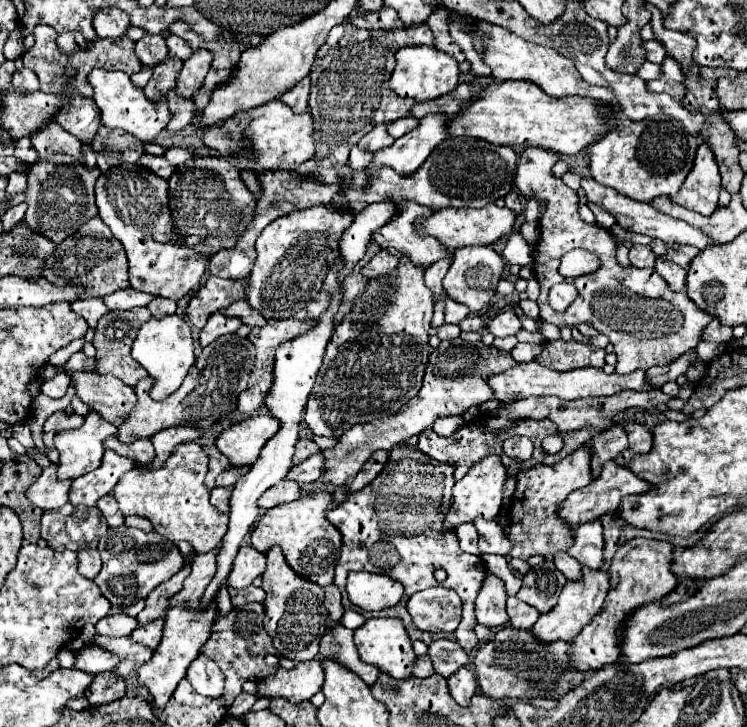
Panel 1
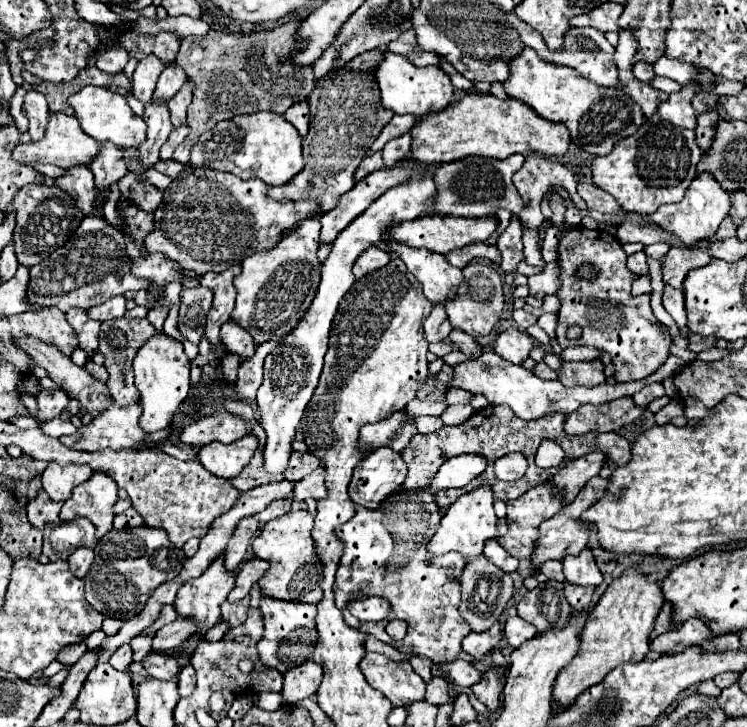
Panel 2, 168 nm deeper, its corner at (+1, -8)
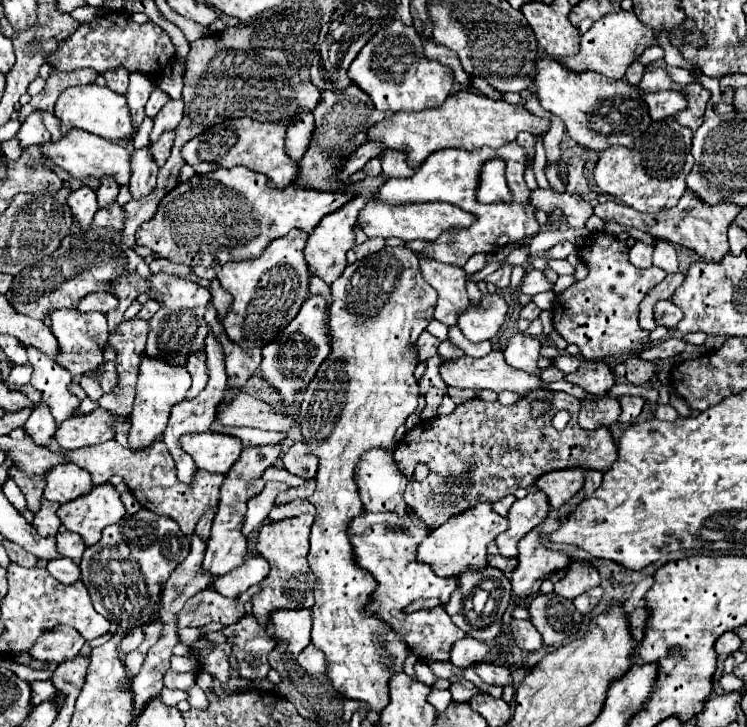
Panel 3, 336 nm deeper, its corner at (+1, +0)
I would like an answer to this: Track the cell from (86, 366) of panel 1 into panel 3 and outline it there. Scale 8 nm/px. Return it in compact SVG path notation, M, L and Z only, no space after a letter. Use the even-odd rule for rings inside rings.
M114 362L104 364L104 374L98 378L98 382L102 384L102 390L106 394L112 392L112 388L116 388L116 364Z

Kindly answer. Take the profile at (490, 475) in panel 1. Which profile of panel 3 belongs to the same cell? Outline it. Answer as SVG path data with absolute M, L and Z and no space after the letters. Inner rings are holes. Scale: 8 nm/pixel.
M480 502L480 504L476 504L476 508L466 510L464 514L454 516L440 528L432 530L420 542L418 558L422 562L426 562L438 576L458 578L464 572L468 572L468 568L472 568L472 570L486 568L486 546L488 546L488 542L496 540L496 536L502 534L506 528L508 528L508 520L502 518L500 514L496 514L492 510L492 504Z

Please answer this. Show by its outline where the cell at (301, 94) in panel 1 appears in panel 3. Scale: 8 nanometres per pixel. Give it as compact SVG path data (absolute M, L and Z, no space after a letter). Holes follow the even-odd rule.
M302 112L290 126L286 134L286 152L292 160L300 162L314 132L314 116L310 112Z

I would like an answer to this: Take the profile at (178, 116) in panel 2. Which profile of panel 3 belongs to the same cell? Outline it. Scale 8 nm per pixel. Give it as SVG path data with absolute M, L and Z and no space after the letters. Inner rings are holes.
M168 100L166 106L154 118L154 128L150 132L150 142L156 142L168 130L174 130L178 126L178 122L180 122L182 110L184 110L182 100Z

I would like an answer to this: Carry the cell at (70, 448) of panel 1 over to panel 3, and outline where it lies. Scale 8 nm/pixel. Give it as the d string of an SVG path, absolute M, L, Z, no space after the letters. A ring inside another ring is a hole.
M60 464L46 474L44 498L64 504L72 502L78 496L88 494L94 488L90 474L76 464Z

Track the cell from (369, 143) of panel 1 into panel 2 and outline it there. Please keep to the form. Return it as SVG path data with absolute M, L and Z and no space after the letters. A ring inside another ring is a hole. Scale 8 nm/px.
M380 150L368 154L368 156L360 162L360 168L356 170L356 180L362 180L364 176L368 176L368 174L374 172L374 170L380 170L382 166L384 166L384 160L382 160L382 152L380 152Z

